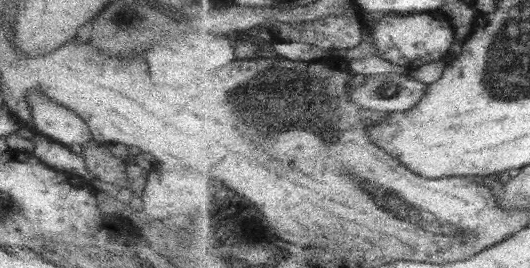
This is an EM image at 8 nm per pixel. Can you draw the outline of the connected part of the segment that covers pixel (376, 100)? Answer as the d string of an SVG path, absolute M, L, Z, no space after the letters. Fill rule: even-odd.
M382 73L380 75L367 76L366 83L358 89L349 89L351 98L362 107L379 112L406 112L414 109L426 95L428 85L420 80L415 80L410 75L402 73Z

